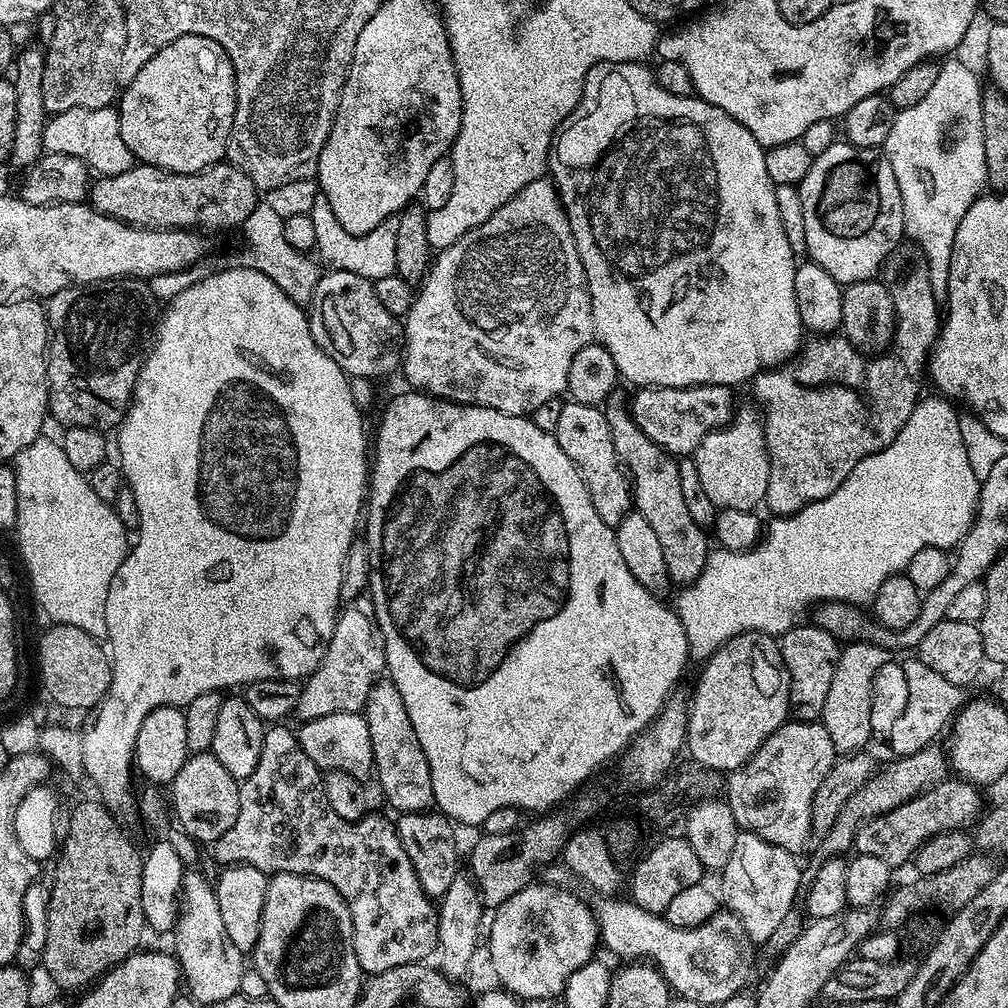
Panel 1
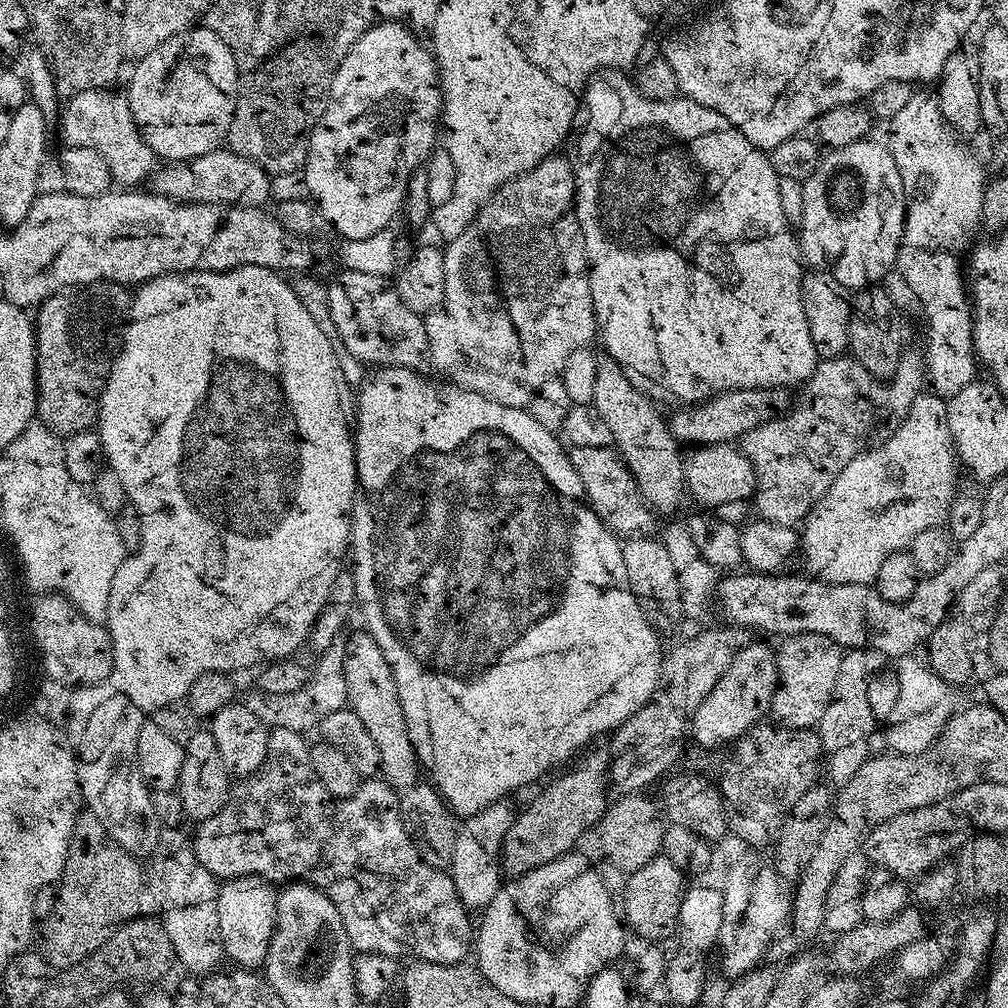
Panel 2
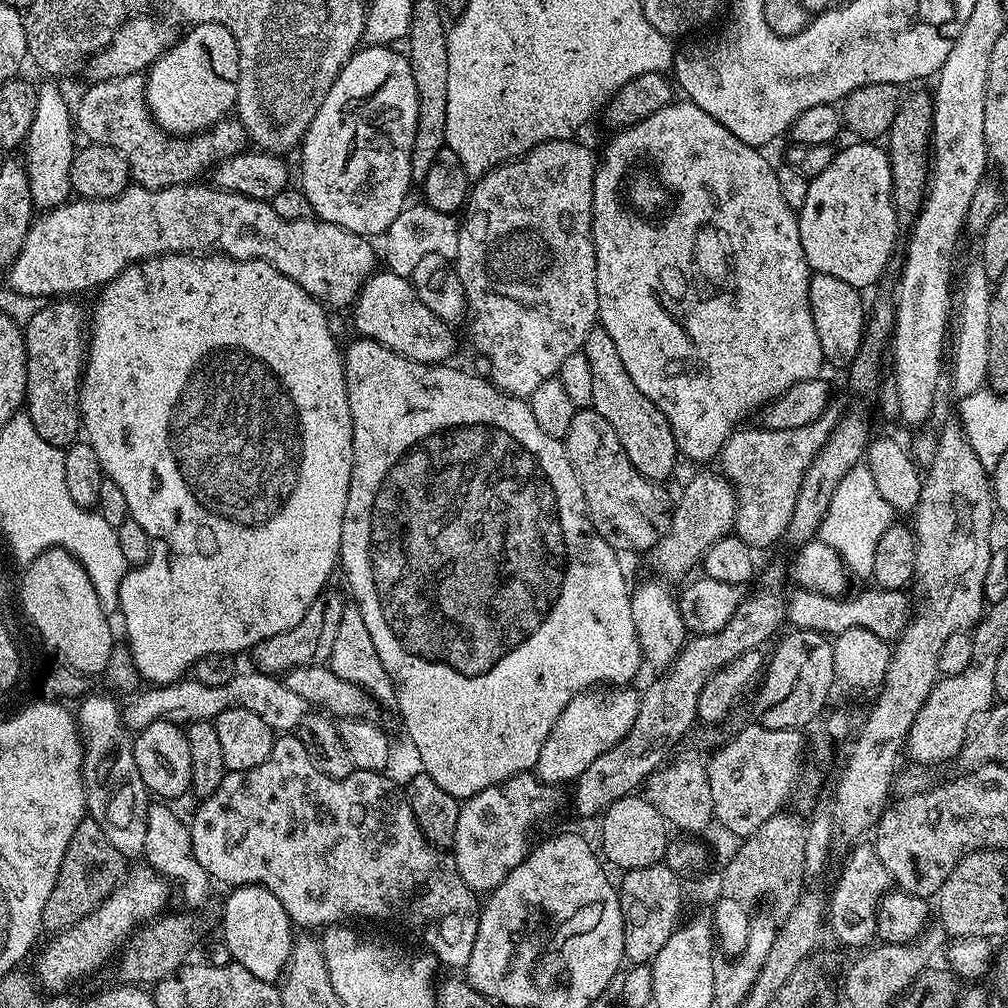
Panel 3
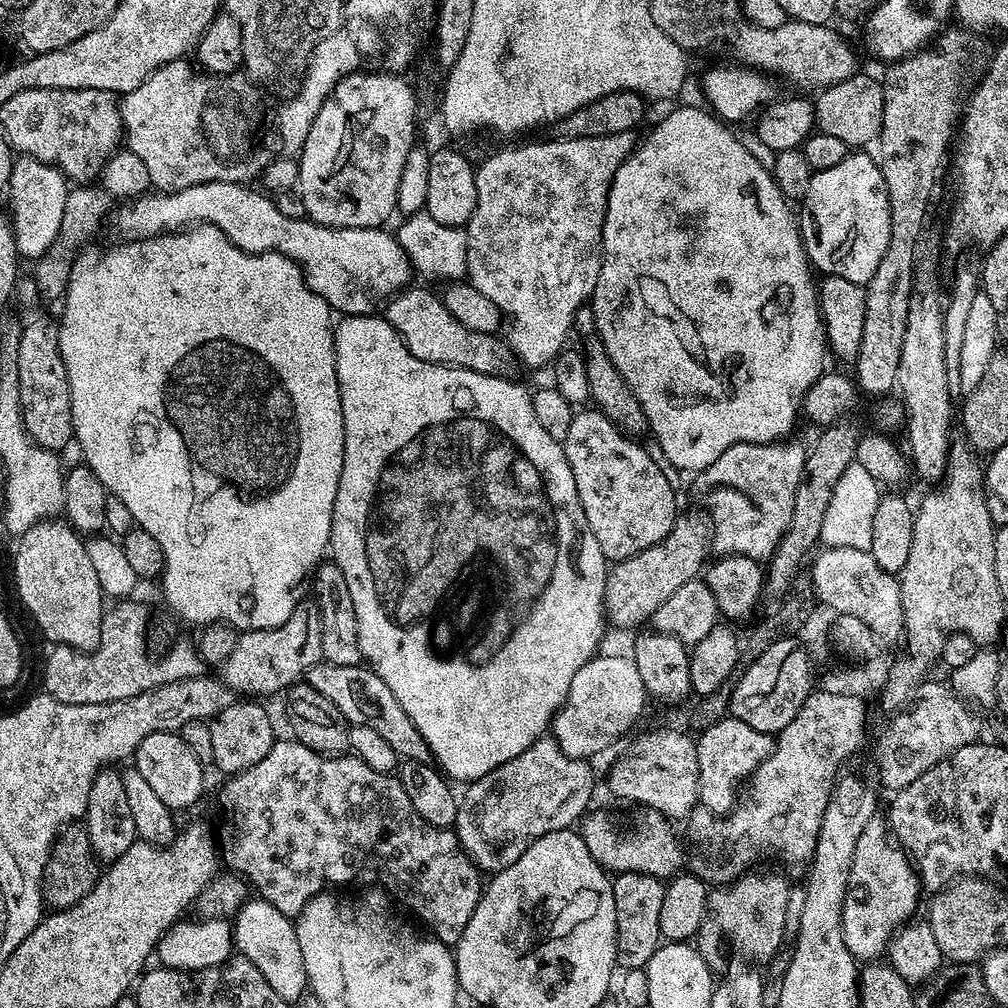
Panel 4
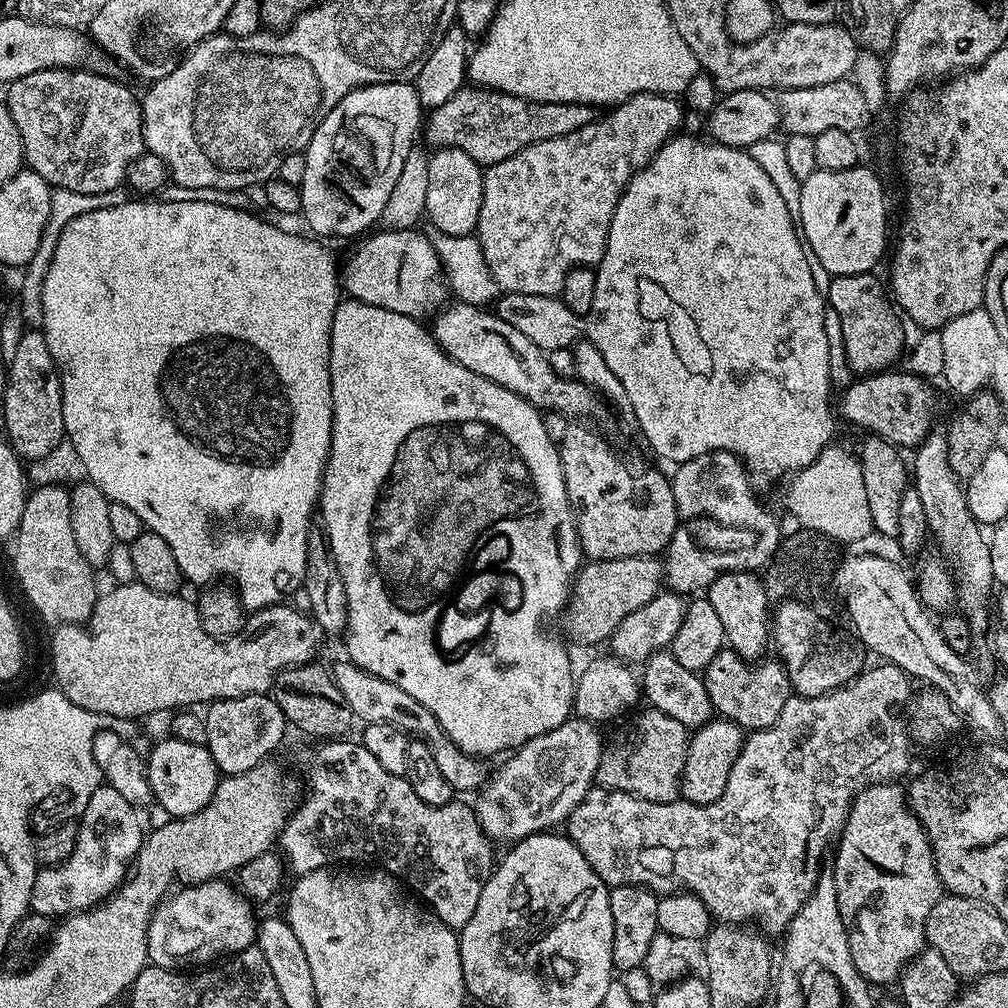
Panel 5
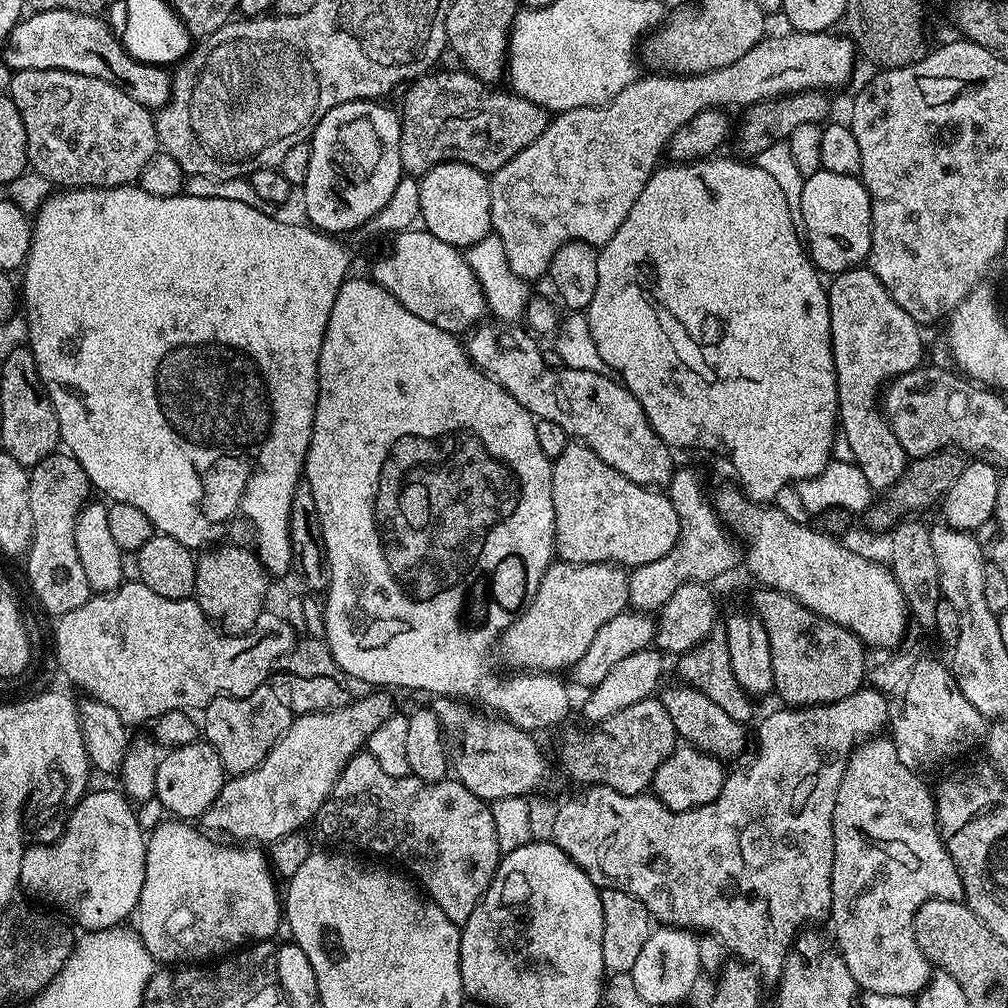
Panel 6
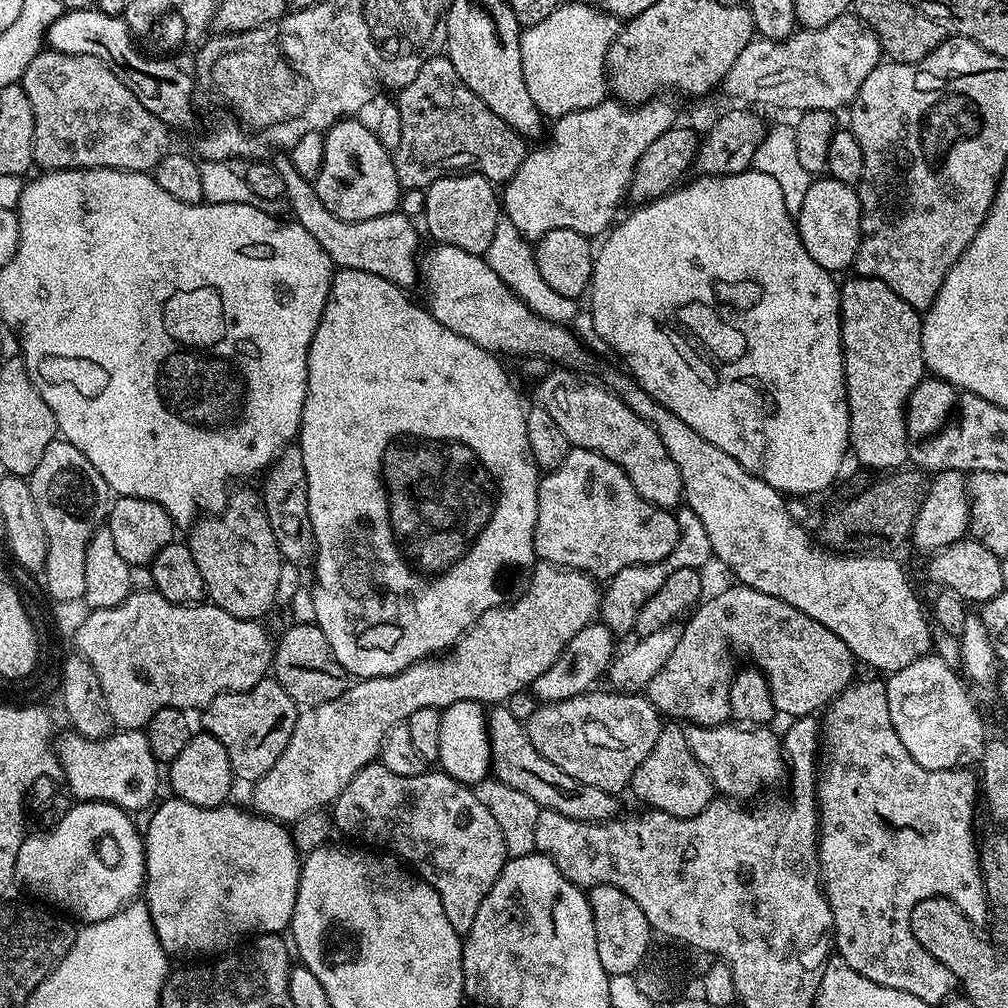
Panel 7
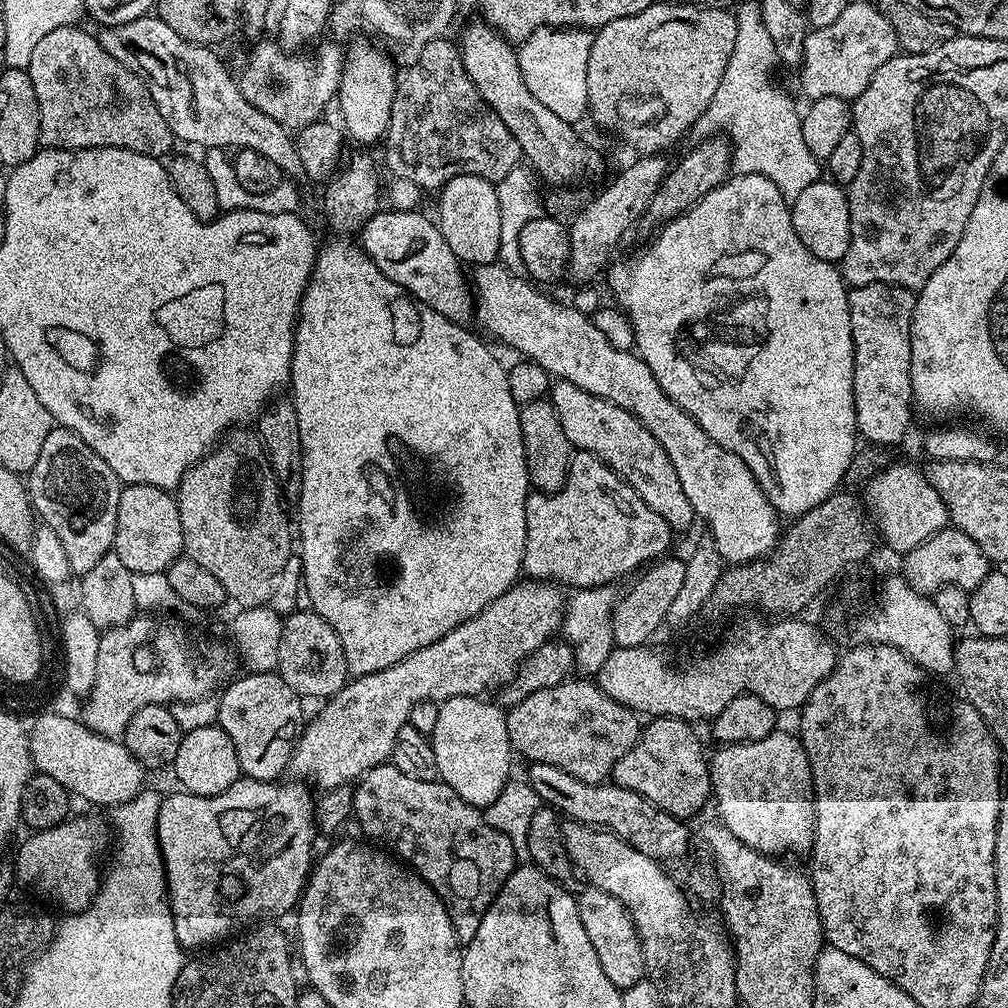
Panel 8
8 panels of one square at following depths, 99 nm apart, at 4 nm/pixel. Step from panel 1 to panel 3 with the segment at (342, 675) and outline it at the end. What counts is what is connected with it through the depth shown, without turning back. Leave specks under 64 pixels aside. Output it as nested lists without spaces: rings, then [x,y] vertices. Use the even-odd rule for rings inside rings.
[[[259,670],[251,671],[237,671],[236,676],[230,678],[230,682],[226,682],[226,686],[206,686],[195,678],[185,678],[176,681],[175,684],[145,687],[145,692],[137,691],[137,696],[128,706],[126,704],[123,707],[123,727],[128,730],[139,730],[150,726],[156,720],[187,726],[203,720],[215,721],[218,714],[241,708],[250,710],[250,714],[258,714],[258,718],[262,718],[262,722],[266,722],[266,726],[270,726],[273,733],[288,734],[299,729],[305,716],[309,715],[309,704],[298,698],[298,694],[290,694],[283,679]]]

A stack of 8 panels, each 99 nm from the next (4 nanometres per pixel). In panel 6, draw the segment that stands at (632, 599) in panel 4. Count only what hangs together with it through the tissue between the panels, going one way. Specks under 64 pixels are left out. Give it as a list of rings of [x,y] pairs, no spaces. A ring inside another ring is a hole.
[[[554,562],[542,574],[542,582],[538,582],[538,594],[529,602],[528,607],[520,613],[511,626],[498,641],[498,652],[510,667],[520,672],[559,673],[559,668],[571,669],[586,654],[590,642],[594,642],[594,634],[610,622],[619,612],[629,607],[628,572],[614,564],[569,564]]]

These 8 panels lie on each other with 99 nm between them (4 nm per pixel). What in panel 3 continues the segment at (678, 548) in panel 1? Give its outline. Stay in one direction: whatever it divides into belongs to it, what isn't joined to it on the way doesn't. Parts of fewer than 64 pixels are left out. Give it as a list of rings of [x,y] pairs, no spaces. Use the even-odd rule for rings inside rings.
[[[597,326],[586,334],[582,351],[590,366],[591,408],[602,414],[610,426],[614,426],[614,434],[618,434],[618,442],[622,442],[622,450],[626,450],[626,458],[630,458],[638,474],[647,480],[667,481],[667,476],[676,468],[678,453],[666,414],[662,414],[662,410],[658,410],[658,406],[654,406],[654,402],[650,402],[650,398],[634,386],[634,378],[630,378],[630,373],[626,371],[626,365],[618,354],[618,346],[614,346],[614,338],[610,338],[604,328]]]

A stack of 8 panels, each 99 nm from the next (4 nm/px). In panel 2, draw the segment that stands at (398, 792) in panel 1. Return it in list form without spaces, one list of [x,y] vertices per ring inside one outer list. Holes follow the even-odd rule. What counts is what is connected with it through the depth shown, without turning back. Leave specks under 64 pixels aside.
[[[359,630],[352,637],[347,637],[344,653],[344,673],[346,674],[347,707],[352,709],[358,718],[362,718],[362,726],[370,733],[370,739],[378,746],[379,775],[391,788],[403,790],[418,783],[422,769],[416,758],[416,751],[410,742],[410,730],[406,730],[406,714],[402,714],[402,702],[398,702],[398,686],[394,682],[394,674],[390,670],[390,662],[386,662],[386,654],[382,654],[382,646],[374,642],[367,630]]]

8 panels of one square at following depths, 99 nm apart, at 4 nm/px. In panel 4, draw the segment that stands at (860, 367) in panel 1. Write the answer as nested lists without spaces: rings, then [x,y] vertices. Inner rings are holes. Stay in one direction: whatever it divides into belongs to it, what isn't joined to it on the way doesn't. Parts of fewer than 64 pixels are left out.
[[[777,442],[775,444],[735,444],[730,450],[722,450],[710,466],[695,473],[692,492],[701,509],[710,513],[712,521],[711,551],[717,557],[745,556],[761,562],[771,560],[778,542],[790,526],[790,514],[794,514],[794,490],[798,490],[798,478],[802,478],[804,463],[808,457],[805,445]]]

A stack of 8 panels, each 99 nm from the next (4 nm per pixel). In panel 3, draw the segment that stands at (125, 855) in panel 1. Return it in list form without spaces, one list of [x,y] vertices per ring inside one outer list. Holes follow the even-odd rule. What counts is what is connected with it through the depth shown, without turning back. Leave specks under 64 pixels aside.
[[[90,818],[78,822],[74,835],[70,837],[70,846],[66,846],[54,890],[50,890],[50,898],[46,898],[46,906],[42,910],[43,927],[55,934],[74,926],[90,915],[116,889],[125,875],[126,857],[114,850],[114,845],[110,843],[110,838],[106,838],[102,826],[98,826],[98,822]]]

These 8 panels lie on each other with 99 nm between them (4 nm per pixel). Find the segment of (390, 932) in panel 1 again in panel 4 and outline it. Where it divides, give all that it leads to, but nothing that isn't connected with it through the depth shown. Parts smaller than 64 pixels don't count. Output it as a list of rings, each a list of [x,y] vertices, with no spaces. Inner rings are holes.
[[[289,738],[289,740],[277,739],[275,743],[273,743],[270,754],[266,754],[266,758],[262,758],[262,762],[258,762],[253,768],[246,769],[245,772],[237,772],[231,778],[225,780],[228,781],[225,782],[224,789],[222,789],[220,792],[220,804],[225,808],[229,820],[224,830],[224,844],[222,840],[222,864],[223,867],[224,864],[226,867],[228,867],[225,869],[227,869],[229,873],[244,877],[244,879],[248,881],[249,885],[251,885],[251,887],[254,889],[255,895],[259,897],[259,899],[268,900],[270,902],[270,906],[276,907],[277,910],[282,910],[282,914],[295,918],[300,915],[300,911],[302,911],[304,905],[307,904],[308,901],[314,899],[316,896],[319,896],[320,893],[325,891],[325,889],[327,889],[329,886],[336,886],[332,884],[360,884],[359,886],[379,885],[383,891],[387,892],[388,895],[392,897],[393,901],[399,902],[401,905],[404,903],[405,906],[408,907],[409,910],[412,911],[413,914],[425,924],[423,927],[427,929],[431,935],[435,936],[436,939],[449,946],[454,946],[458,943],[458,941],[460,941],[462,938],[462,932],[466,930],[466,924],[470,922],[470,914],[474,914],[474,906],[478,906],[478,902],[480,901],[480,893],[482,891],[482,880],[480,884],[480,879],[482,879],[482,873],[480,869],[477,868],[473,860],[471,860],[471,858],[464,853],[464,847],[461,846],[460,840],[457,838],[456,833],[452,828],[435,828],[434,826],[430,826],[423,820],[423,818],[421,818],[421,816],[418,814],[418,810],[414,810],[414,806],[410,806],[410,798],[406,798],[406,790],[402,786],[400,779],[395,775],[387,772],[379,772],[378,770],[370,770],[370,766],[366,766],[366,762],[362,762],[358,757],[351,754],[341,754],[339,756],[321,756],[319,752],[310,750],[305,744],[300,743],[299,740]]]

